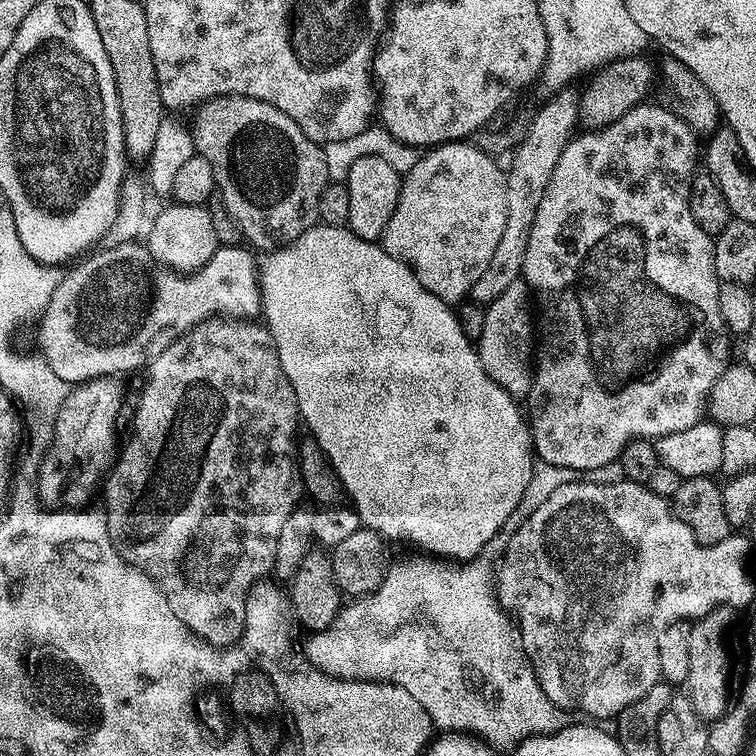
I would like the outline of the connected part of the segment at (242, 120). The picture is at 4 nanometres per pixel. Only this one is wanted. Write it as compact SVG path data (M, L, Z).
M217 96L216 99L199 105L195 115L196 114L196 125L191 125L190 128L195 151L199 153L199 155L204 156L206 162L210 162L210 170L214 170L214 178L216 179L216 192L218 193L219 203L224 204L228 213L234 218L234 222L238 222L241 237L243 237L245 241L249 240L247 243L251 245L253 249L268 248L267 250L275 250L277 248L286 248L288 245L295 242L306 230L317 227L322 190L330 183L326 158L324 157L323 147L313 142L310 138L306 138L306 134L302 134L298 122L294 122L294 118L282 114L282 110L278 110L266 102L255 100L249 96Z

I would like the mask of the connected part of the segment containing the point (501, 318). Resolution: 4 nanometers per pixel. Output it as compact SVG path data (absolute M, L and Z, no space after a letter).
M523 278L510 282L510 286L485 307L478 351L486 374L494 378L506 394L518 402L523 401L532 385L534 367L534 308L530 303L530 289Z

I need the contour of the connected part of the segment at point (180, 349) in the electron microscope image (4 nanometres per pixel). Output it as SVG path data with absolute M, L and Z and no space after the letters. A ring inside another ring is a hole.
M227 318L204 320L191 328L185 336L179 336L175 343L166 346L166 350L162 350L162 354L152 360L146 369L146 375L148 377L145 378L144 385L140 388L140 397L136 400L136 409L132 412L132 437L125 442L121 452L119 449L103 481L102 511L108 523L108 533L120 557L146 573L164 591L165 598L170 602L170 610L174 610L174 614L182 618L184 625L193 634L210 642L215 648L231 648L241 643L244 634L244 604L248 601L249 592L272 572L282 526L286 526L290 514L297 511L299 504L296 503L302 497L300 469L296 467L296 424L298 428L300 407L296 404L294 386L290 386L290 378L286 378L282 370L267 327L260 322Z

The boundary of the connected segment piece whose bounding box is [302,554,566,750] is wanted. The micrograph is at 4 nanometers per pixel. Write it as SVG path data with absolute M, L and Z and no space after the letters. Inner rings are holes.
M488 554L478 555L472 560L457 563L455 566L451 566L446 562L437 562L432 558L420 559L424 560L404 560L401 564L393 563L386 575L384 575L384 580L380 583L376 592L345 603L331 627L322 632L311 633L307 637L309 640L305 639L303 641L302 647L307 652L308 657L312 659L313 664L318 664L323 672L330 674L334 678L342 678L343 680L384 680L387 684L402 686L406 690L410 690L410 694L414 694L414 698L418 698L418 702L422 702L426 714L430 714L433 725L441 733L467 734L472 738L479 738L484 744L496 750L499 750L499 748L508 750L527 736L545 736L565 727L565 709L558 707L546 696L546 690L542 688L536 677L532 659L528 657L528 652L524 649L524 639L520 633L520 626L506 611L505 605L498 595L496 581L498 572L494 564L492 568L492 560L488 557Z

